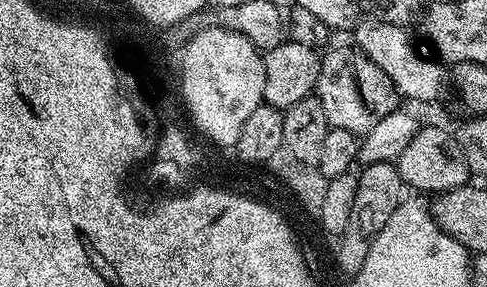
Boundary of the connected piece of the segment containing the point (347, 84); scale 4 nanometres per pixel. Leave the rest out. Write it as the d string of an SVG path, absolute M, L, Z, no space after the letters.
M335 48L332 52L322 53L314 95L321 102L321 110L325 110L330 127L366 134L373 130L381 118L400 107L401 97L385 70L378 68L362 52L351 48Z

